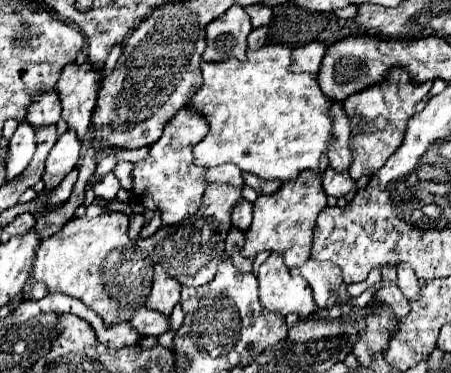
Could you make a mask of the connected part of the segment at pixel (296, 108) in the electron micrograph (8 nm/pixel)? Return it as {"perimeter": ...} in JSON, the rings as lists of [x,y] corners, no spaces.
{"perimeter":[[[264,45],[256,51],[248,51],[248,59],[246,61],[238,61],[238,59],[228,59],[228,61],[222,61],[222,63],[202,63],[202,75],[204,75],[204,83],[202,87],[196,91],[196,95],[192,97],[192,101],[188,103],[188,107],[192,111],[198,111],[200,115],[206,117],[208,121],[208,135],[204,137],[204,141],[200,141],[196,145],[196,165],[204,167],[204,169],[210,169],[210,167],[216,167],[216,165],[224,165],[224,163],[236,163],[242,171],[248,171],[252,175],[258,175],[262,179],[280,179],[280,181],[290,181],[290,179],[296,179],[298,173],[302,173],[304,169],[312,169],[316,171],[318,169],[318,159],[320,155],[326,153],[326,147],[328,147],[328,141],[330,141],[330,119],[328,119],[328,109],[332,105],[332,101],[320,91],[318,87],[318,79],[316,75],[312,73],[292,73],[288,71],[288,65],[292,63],[292,47],[288,45]]]}

